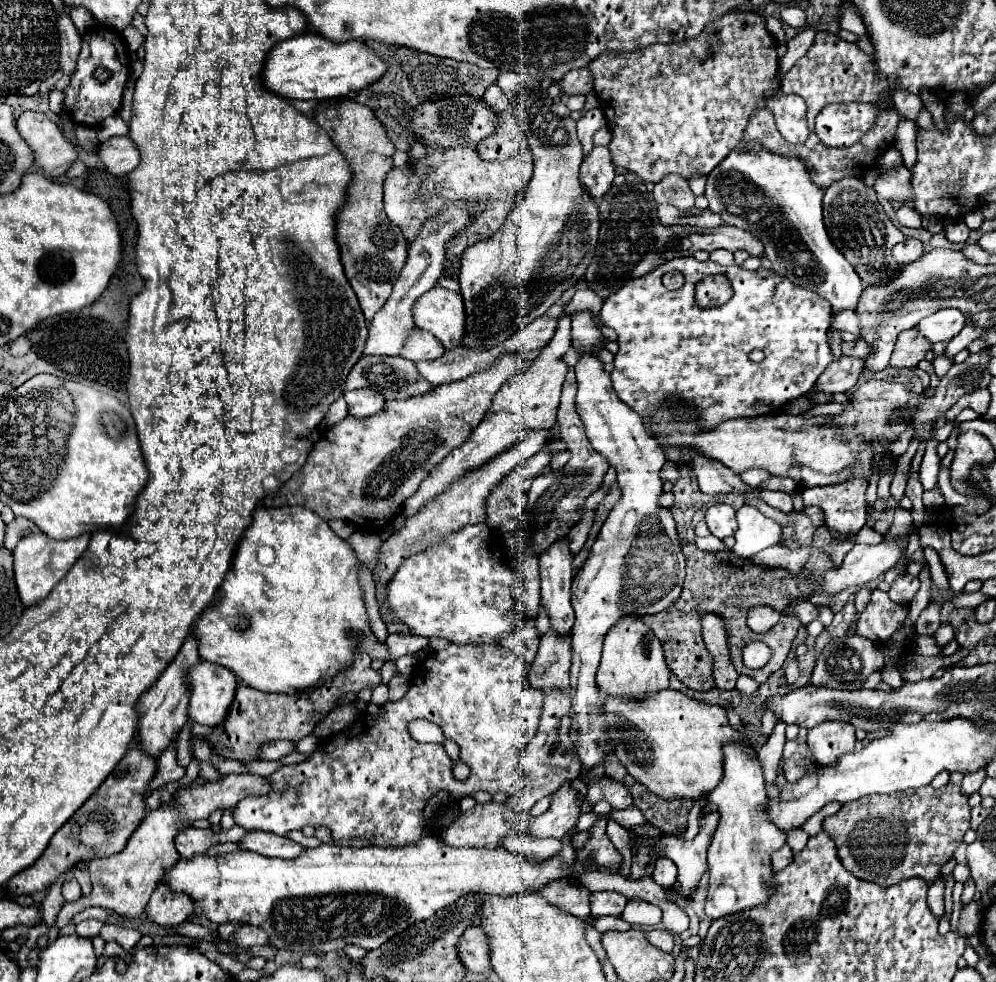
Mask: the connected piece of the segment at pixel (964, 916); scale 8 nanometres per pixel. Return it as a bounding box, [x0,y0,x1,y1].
[958,901,980,937]

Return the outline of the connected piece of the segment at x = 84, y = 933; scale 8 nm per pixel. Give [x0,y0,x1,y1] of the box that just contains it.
[76,919,104,939]

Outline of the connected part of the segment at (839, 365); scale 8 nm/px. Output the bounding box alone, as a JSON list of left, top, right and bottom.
[818,357,864,393]

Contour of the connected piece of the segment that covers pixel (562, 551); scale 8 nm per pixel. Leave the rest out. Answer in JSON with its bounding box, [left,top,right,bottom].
[540,539,574,637]

